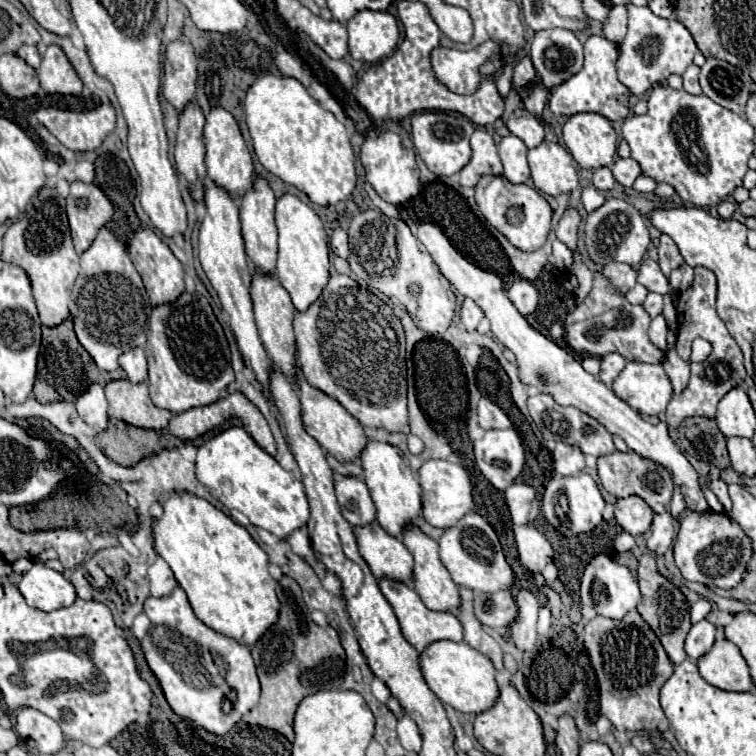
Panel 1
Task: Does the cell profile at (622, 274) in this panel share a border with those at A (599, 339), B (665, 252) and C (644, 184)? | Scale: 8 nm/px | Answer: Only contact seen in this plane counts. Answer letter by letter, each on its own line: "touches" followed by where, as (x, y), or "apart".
A: touches (610, 285)
B: apart
C: apart

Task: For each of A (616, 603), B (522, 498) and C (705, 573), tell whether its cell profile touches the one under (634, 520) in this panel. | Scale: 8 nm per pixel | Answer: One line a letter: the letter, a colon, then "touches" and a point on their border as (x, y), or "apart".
A: apart
B: apart
C: apart

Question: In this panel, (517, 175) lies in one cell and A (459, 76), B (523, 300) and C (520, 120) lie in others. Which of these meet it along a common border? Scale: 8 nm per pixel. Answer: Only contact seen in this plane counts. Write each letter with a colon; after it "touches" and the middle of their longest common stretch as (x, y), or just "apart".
A: apart
B: apart
C: touches (518, 138)

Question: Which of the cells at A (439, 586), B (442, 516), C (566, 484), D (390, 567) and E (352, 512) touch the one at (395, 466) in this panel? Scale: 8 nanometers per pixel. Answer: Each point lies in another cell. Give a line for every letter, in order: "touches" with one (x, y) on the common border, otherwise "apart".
A: touches (404, 526)
B: touches (420, 493)
C: apart
D: touches (386, 530)
E: touches (371, 497)

